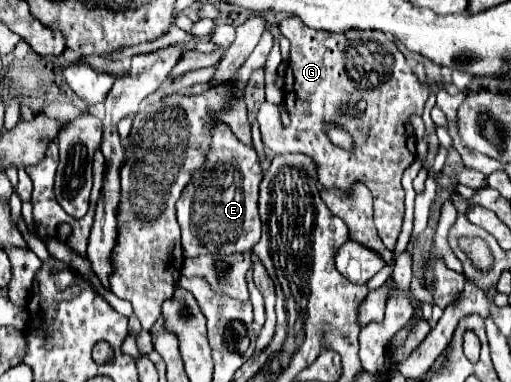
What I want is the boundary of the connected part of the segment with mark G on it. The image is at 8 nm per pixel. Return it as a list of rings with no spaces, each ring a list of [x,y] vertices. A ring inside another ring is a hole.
[[[299,16],[281,18],[279,28],[281,28],[283,36],[291,42],[291,58],[289,58],[287,76],[285,76],[285,96],[287,96],[287,104],[291,106],[291,110],[289,110],[291,124],[289,124],[289,128],[285,127],[281,120],[279,107],[265,101],[257,113],[263,144],[275,154],[305,154],[305,156],[309,156],[317,166],[319,182],[325,188],[349,188],[353,182],[363,182],[373,194],[375,228],[379,232],[379,238],[383,240],[383,244],[389,250],[393,250],[397,236],[401,232],[401,222],[403,222],[405,211],[405,192],[401,188],[401,176],[403,176],[403,170],[415,160],[415,134],[413,134],[413,126],[409,124],[409,116],[421,114],[429,94],[435,94],[441,88],[447,88],[447,84],[421,84],[417,74],[411,70],[405,56],[397,48],[397,44],[389,36],[385,36],[383,32],[375,32],[375,30],[369,30],[365,34],[363,32],[347,32],[347,36],[343,36],[343,44],[347,44],[347,48],[351,48],[351,44],[355,44],[357,40],[359,42],[363,40],[365,52],[361,52],[363,54],[363,74],[359,74],[359,70],[357,70],[357,76],[353,74],[353,78],[349,78],[349,82],[339,82],[339,34],[313,30],[313,28],[305,26],[303,20],[299,20]],[[362,99],[366,101],[367,106],[361,116],[351,117],[339,113],[345,104],[356,103]],[[325,122],[345,124],[347,130],[353,134],[355,150],[347,152],[347,150],[341,150],[339,146],[335,146],[325,134]]]

